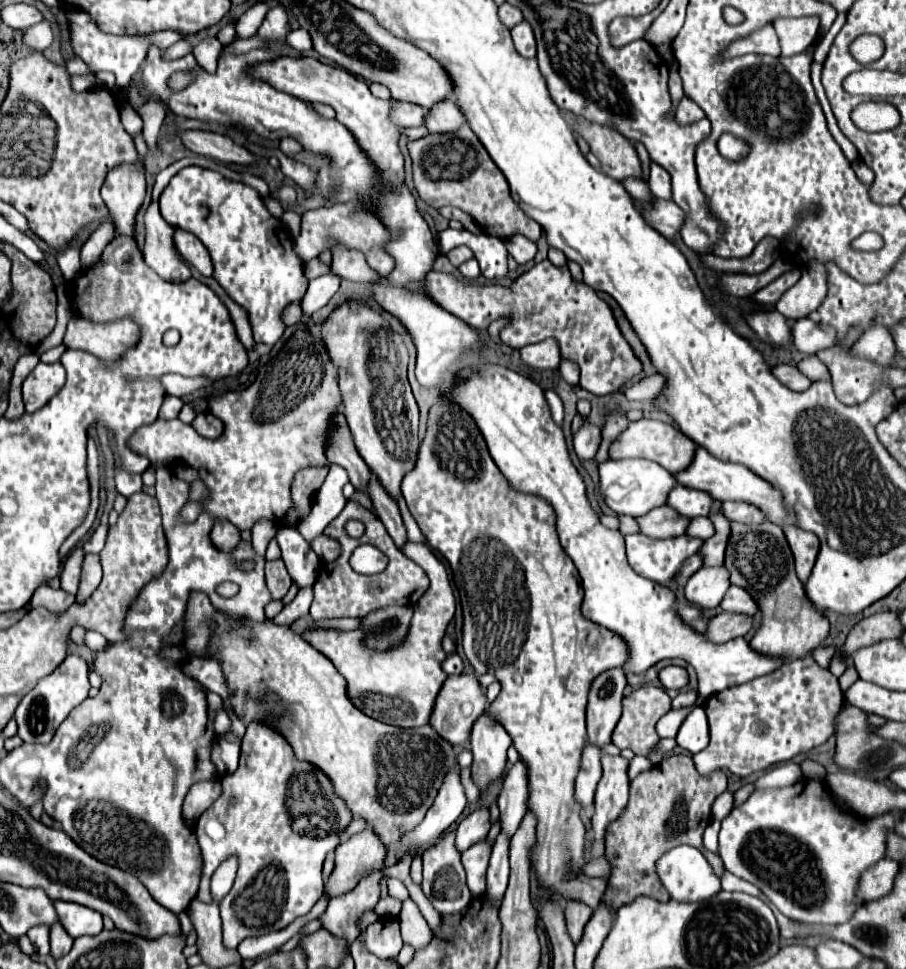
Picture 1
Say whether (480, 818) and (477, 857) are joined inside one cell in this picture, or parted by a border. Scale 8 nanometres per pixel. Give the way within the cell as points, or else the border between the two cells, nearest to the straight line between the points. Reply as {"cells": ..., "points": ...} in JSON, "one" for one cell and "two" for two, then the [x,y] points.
{"cells":"two","points":[[461,852],[464,852],[466,851],[466,849],[475,846],[476,843],[482,842],[484,839],[487,839]]}

